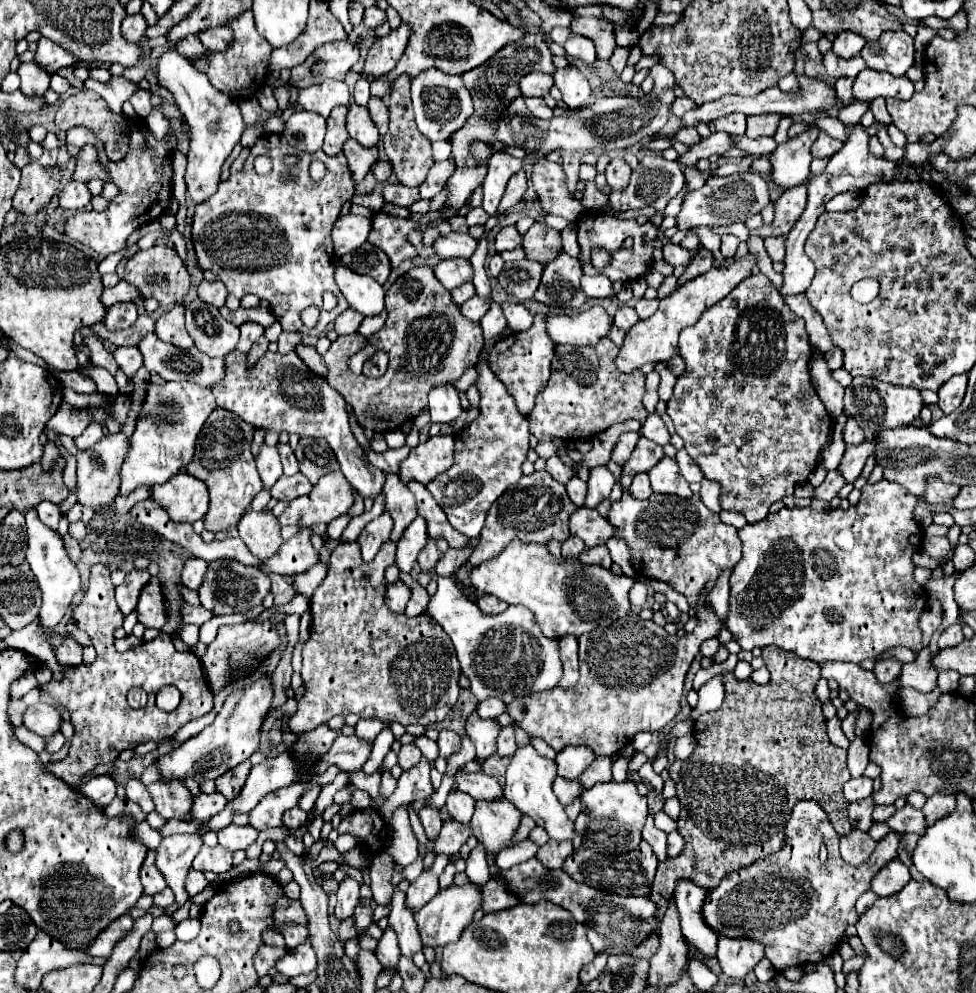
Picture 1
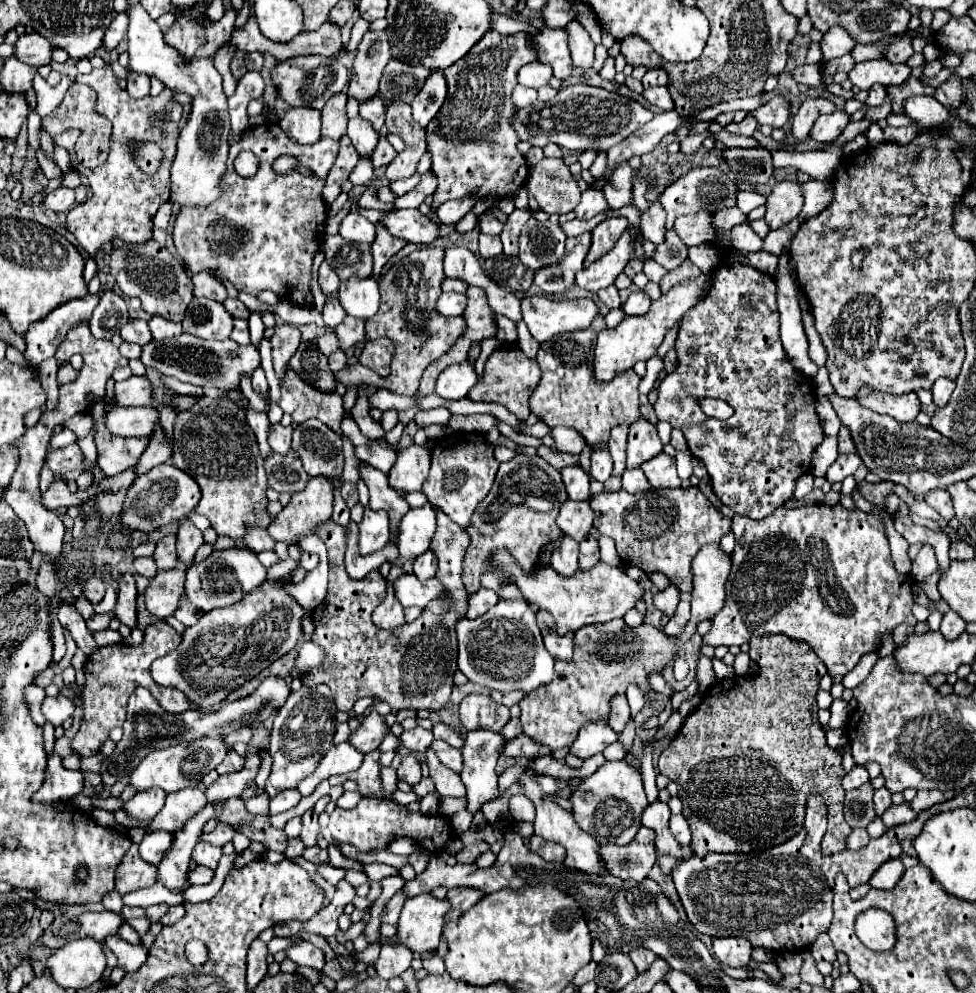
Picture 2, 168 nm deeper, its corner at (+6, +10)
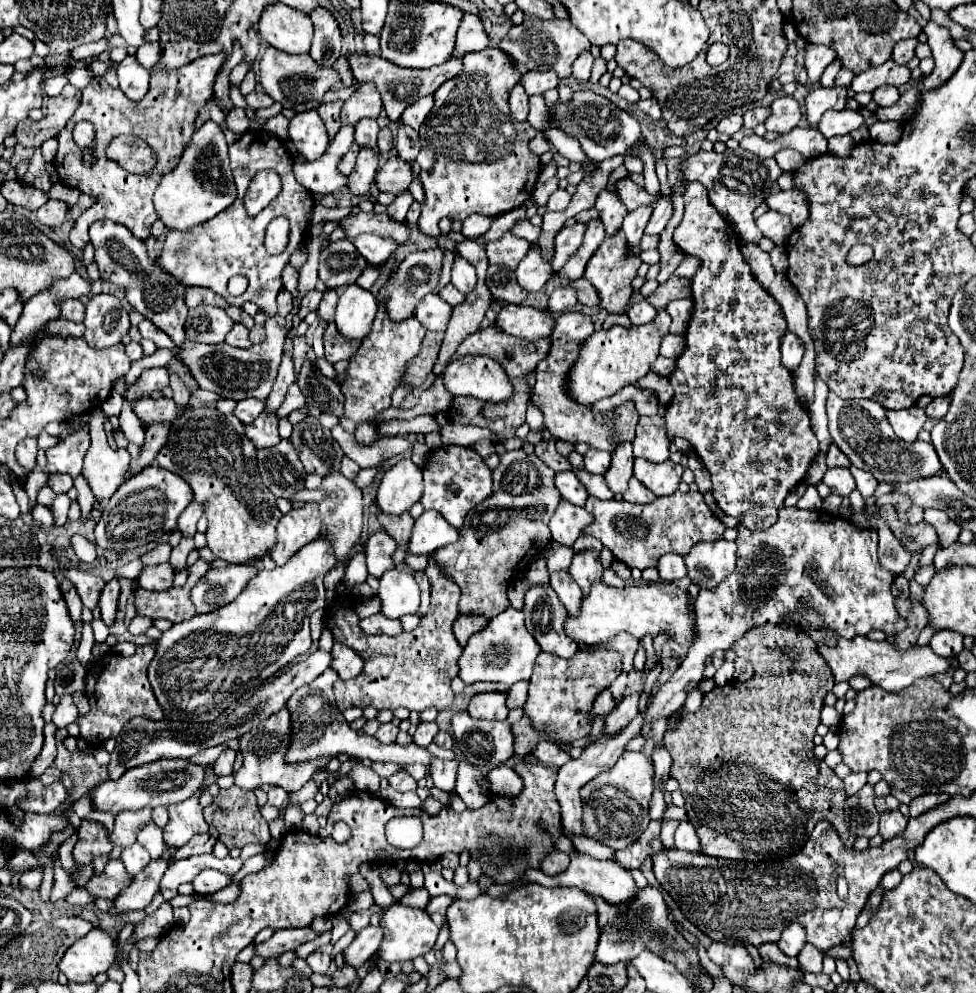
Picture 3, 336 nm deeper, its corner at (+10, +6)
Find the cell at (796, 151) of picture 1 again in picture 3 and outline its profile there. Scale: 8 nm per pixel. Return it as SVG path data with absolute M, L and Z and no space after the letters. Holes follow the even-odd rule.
M816 87L806 97L806 119L810 125L818 125L822 113L828 109L844 109L848 101L848 89L846 87Z

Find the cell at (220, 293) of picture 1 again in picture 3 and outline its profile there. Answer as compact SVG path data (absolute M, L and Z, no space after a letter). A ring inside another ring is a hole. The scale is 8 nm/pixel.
M188 287L188 289L186 289L186 305L188 305L188 307L214 305L214 307L222 307L222 309L228 307L226 299L222 299L220 295L216 295L216 293L210 291L210 289L204 289L204 287Z

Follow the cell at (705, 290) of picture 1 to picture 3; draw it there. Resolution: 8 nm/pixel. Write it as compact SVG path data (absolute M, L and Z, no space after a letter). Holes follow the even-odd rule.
M660 309L656 319L648 325L632 325L630 329L614 325L608 331L602 329L590 335L582 343L578 361L568 375L570 397L578 403L592 405L594 401L610 397L622 387L642 379L650 371L650 365L656 361L660 341L668 333L668 327L670 327L670 315L666 313L666 309Z

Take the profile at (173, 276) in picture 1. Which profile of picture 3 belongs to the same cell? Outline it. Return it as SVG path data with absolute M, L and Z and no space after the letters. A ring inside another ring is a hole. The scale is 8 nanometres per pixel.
M96 221L90 225L90 243L94 245L94 261L100 269L104 281L126 287L128 303L150 319L156 327L160 327L176 345L186 343L184 321L188 315L188 307L184 303L186 287L180 285L172 275L162 271L156 263L148 261L146 245L140 239L134 239L130 231L112 221Z

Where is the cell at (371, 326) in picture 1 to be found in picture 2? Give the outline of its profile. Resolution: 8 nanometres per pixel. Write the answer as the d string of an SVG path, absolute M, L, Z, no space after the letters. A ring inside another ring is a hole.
M346 317L336 329L336 335L340 339L340 347L346 351L348 347L364 341L364 321L362 319L354 319L354 317Z

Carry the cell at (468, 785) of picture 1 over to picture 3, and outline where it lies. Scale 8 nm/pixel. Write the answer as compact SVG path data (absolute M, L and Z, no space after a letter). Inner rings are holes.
M326 669L320 677L316 677L312 683L300 687L290 697L288 709L292 713L294 729L290 733L290 747L286 753L288 763L308 761L308 759L316 759L322 755L336 757L338 753L348 753L350 757L370 759L370 761L392 761L392 763L400 763L400 765L408 765L408 763L430 765L430 761L434 757L424 747L418 747L416 743L412 743L408 747L402 747L398 743L384 745L384 743L378 743L378 739L374 739L370 735L362 735L358 731L352 731L344 719L344 715L338 709L330 709L330 705L334 705L332 685L336 679L338 679L338 673L334 669Z

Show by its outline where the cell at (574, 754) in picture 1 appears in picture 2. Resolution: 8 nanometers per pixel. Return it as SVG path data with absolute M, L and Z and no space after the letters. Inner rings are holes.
M588 723L580 729L580 735L570 745L570 753L580 757L580 759L586 759L586 757L592 757L596 753L602 753L616 739L618 739L618 735L610 729L610 725Z

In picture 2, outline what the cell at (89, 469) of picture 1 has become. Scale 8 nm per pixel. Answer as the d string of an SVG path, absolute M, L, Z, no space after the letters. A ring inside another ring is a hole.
M112 407L106 413L106 429L112 435L144 437L154 431L158 411L150 407Z

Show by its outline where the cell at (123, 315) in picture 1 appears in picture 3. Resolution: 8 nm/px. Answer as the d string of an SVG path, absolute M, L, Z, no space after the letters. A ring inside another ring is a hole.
M92 295L86 305L84 327L84 339L90 347L112 347L120 343L130 329L128 311L114 295Z

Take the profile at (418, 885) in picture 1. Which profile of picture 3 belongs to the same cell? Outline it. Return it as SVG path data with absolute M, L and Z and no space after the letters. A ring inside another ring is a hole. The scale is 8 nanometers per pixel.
M366 927L364 931L360 931L354 941L350 943L350 947L344 949L344 963L358 969L364 961L368 961L372 955L376 955L380 941L382 941L382 927Z

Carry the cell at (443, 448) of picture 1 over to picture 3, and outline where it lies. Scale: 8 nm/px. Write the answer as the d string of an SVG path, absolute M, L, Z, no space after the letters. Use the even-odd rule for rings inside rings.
M402 459L386 471L378 487L376 503L382 513L402 515L422 497L422 491L422 469L410 459Z

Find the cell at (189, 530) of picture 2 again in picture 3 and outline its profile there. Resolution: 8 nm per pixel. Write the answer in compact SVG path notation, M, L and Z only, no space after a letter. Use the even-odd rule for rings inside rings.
M194 501L184 509L184 513L182 513L180 519L178 519L178 529L182 531L184 537L194 537L194 533L196 533L196 523L198 523L198 519L200 519L202 515L204 515L202 507L198 507L198 503L194 503Z

